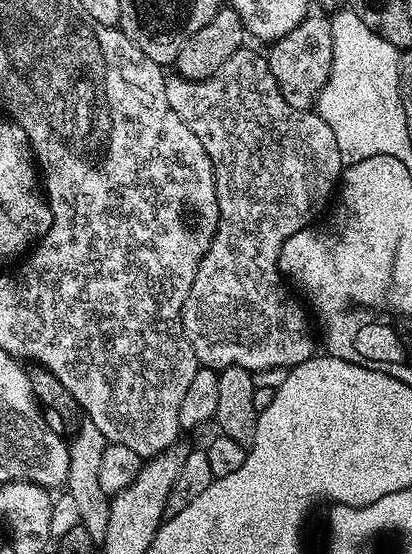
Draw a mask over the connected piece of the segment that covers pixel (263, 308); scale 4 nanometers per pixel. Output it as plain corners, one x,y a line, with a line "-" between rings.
240,49
231,53
231,57
224,61
219,71
215,72
207,80
191,81
180,77
166,78
165,92
167,93
167,101
171,105
171,109
175,109
175,113
179,113
179,117
187,125
187,129
191,129
191,133
195,133
195,137
199,137
199,142
203,145
203,149
210,155
214,171
215,197
219,205
217,232
214,234
214,239
211,241
206,255
201,258
201,264
197,267
197,272
195,273
195,281
187,293
185,304
181,310
181,329
184,331
191,349
195,349
198,360
204,366
214,369
242,367
248,371
260,373
260,371
269,371
272,367
292,369
298,367
300,363
306,363
315,351
315,348
313,348
315,335
314,332
313,335
309,332
309,323
305,320
306,308
304,306
301,308
297,304
296,297
285,288
287,283
281,274
281,268
278,267
277,262
287,237
291,237
295,233
302,231
304,227
310,226
316,220
313,218
324,209
325,202
327,202
327,207
335,188
338,186
343,164
339,157
339,145
335,145
335,133
331,133
331,125
327,125
327,121
323,121
320,115
312,110
300,111
291,105
287,105
287,101
283,101
283,93
279,93
279,85
271,73
268,58
264,54
260,55
257,51

